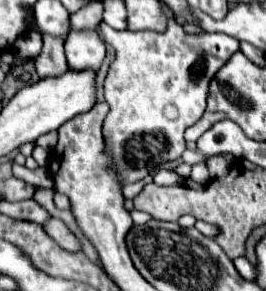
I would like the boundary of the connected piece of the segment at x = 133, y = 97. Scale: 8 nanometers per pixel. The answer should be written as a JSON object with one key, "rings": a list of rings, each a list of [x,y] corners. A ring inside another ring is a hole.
{"rings":[[[104,21],[98,29],[104,41],[116,49],[116,59],[112,61],[104,81],[104,99],[110,105],[110,113],[104,119],[106,155],[110,155],[110,169],[118,175],[120,185],[128,185],[144,179],[154,165],[174,161],[186,151],[184,131],[202,117],[206,109],[206,93],[210,79],[230,59],[230,55],[240,49],[240,45],[238,39],[226,37],[222,33],[188,35],[176,21],[170,21],[166,31],[162,33],[116,31]]]}

